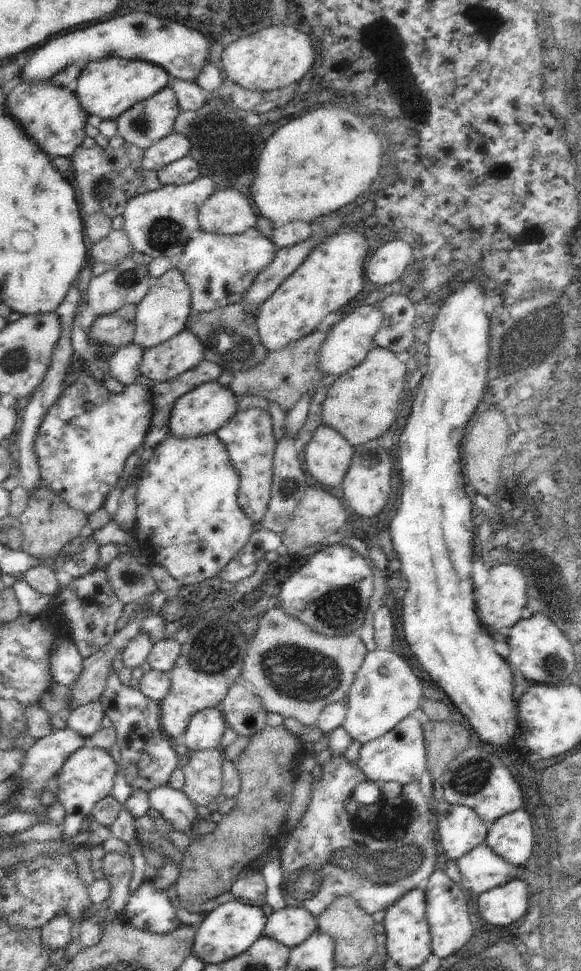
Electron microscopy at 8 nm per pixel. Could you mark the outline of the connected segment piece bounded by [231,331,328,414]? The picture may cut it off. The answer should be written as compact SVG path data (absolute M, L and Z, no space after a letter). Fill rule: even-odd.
M315 331L284 348L269 351L264 360L252 370L240 370L234 373L231 392L235 396L259 396L267 401L277 402L286 414L291 412L304 394L310 394L312 397L316 395L318 384L324 378L324 374L316 366L316 360L326 336L328 336L326 332Z

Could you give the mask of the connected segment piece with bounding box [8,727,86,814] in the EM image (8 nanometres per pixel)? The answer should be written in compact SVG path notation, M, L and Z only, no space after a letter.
M69 727L62 728L62 730L54 730L51 734L48 734L45 738L40 738L33 746L26 745L26 756L24 756L24 762L20 766L18 772L14 772L12 778L18 778L18 792L8 800L10 804L16 804L15 812L34 812L34 814L46 814L47 807L42 804L40 796L42 792L48 790L48 780L52 776L57 776L57 773L62 768L62 764L66 763L66 760L76 750L85 747L84 742L86 739L78 732L74 732Z

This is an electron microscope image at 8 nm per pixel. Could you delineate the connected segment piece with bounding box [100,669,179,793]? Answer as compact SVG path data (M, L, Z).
M112 669L106 680L106 688L100 696L100 702L105 709L105 715L112 721L112 726L116 728L117 744L122 756L120 770L123 773L126 782L134 790L144 790L146 793L158 786L167 786L170 782L172 772L177 768L179 755L174 748L175 742L168 737L161 726L161 704L152 701L144 696L140 690L131 688L129 685L121 684L119 672Z

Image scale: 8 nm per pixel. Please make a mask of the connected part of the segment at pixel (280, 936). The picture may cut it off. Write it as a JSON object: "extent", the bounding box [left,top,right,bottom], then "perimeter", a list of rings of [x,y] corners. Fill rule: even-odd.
{"extent":[262,907,319,950],"perimeter":[[[285,907],[267,918],[262,937],[269,937],[291,950],[319,930],[317,918],[306,908]]]}

